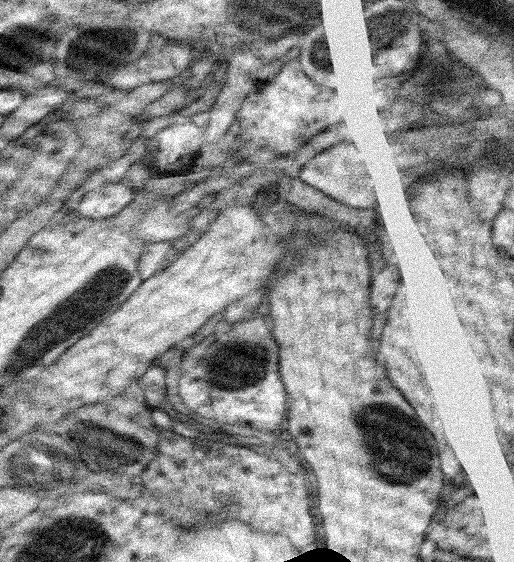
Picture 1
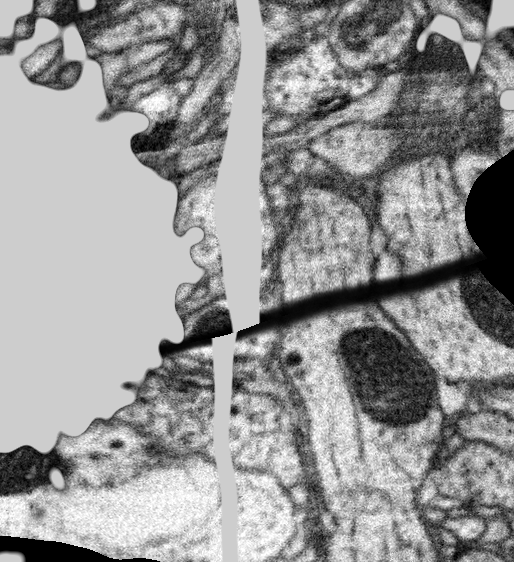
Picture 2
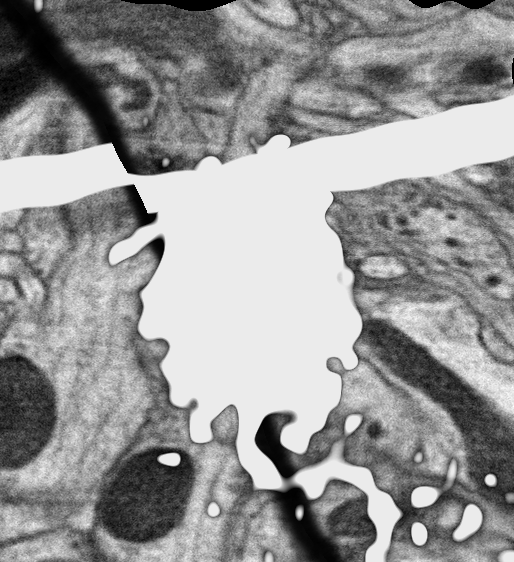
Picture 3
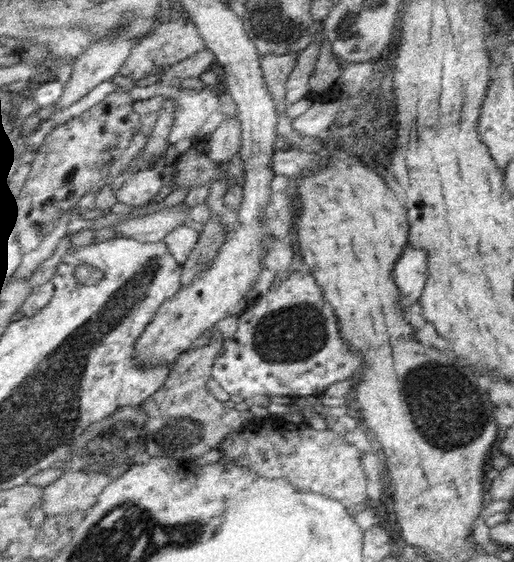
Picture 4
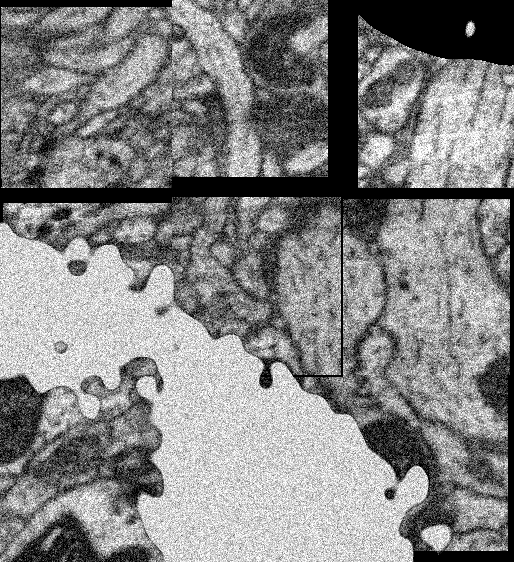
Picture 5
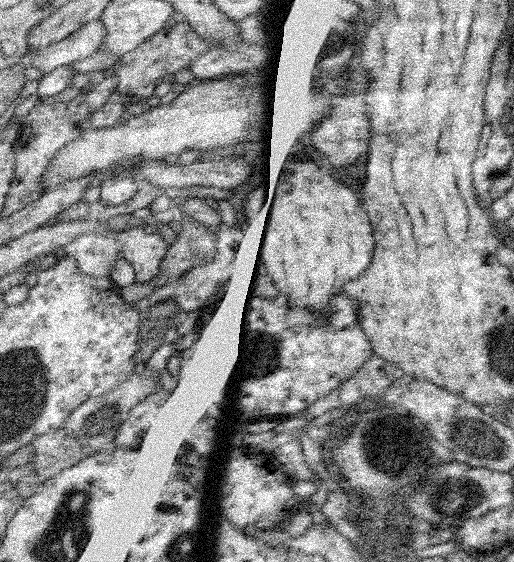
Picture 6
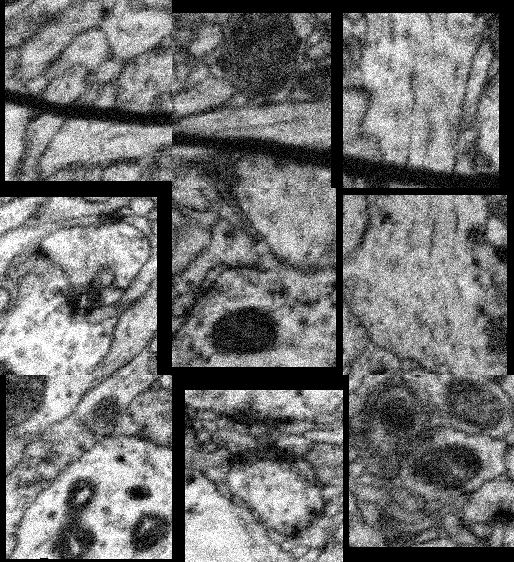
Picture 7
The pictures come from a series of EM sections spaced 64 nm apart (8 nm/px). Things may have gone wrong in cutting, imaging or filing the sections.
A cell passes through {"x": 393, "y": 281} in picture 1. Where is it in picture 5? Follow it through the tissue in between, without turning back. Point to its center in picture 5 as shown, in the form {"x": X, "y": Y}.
{"x": 380, "y": 351}

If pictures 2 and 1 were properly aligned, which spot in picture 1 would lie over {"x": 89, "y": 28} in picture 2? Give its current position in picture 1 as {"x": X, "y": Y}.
{"x": 102, "y": 67}

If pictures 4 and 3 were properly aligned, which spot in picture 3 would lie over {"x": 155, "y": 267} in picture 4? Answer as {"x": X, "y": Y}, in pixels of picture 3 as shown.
{"x": 374, "y": 331}

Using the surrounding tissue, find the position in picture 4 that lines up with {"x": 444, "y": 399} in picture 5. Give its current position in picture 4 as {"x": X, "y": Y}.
{"x": 484, "y": 334}

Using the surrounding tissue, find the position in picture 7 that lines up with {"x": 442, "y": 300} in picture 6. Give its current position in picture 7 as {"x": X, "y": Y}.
{"x": 439, "y": 283}

